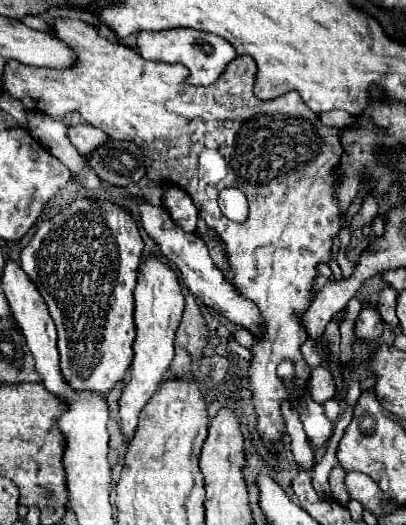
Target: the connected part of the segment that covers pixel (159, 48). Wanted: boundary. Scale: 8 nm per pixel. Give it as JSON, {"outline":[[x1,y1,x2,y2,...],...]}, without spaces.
{"outline":[[178,27,168,31,140,31,138,33,138,53,144,59,150,61,164,61,164,63,182,63,190,75,186,83,190,85,210,85,214,83,220,73,226,69,226,65,236,59,236,49,230,41,226,41,220,35,190,29,190,27]]}

